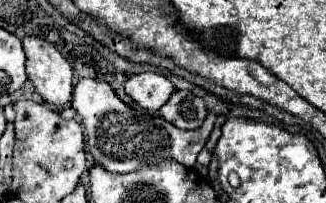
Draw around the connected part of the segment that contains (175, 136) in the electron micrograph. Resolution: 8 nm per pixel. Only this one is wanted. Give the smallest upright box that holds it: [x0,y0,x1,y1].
[72,79,216,173]

